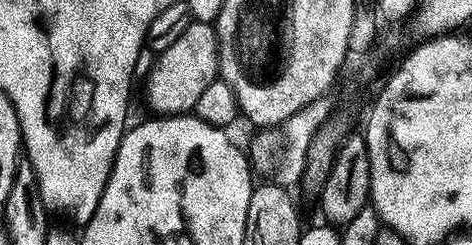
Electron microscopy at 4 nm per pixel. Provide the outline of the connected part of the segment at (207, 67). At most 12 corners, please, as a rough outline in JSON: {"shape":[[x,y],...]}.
{"shape":[[214,25],[189,27],[153,58],[146,97],[186,115],[219,76]]}

